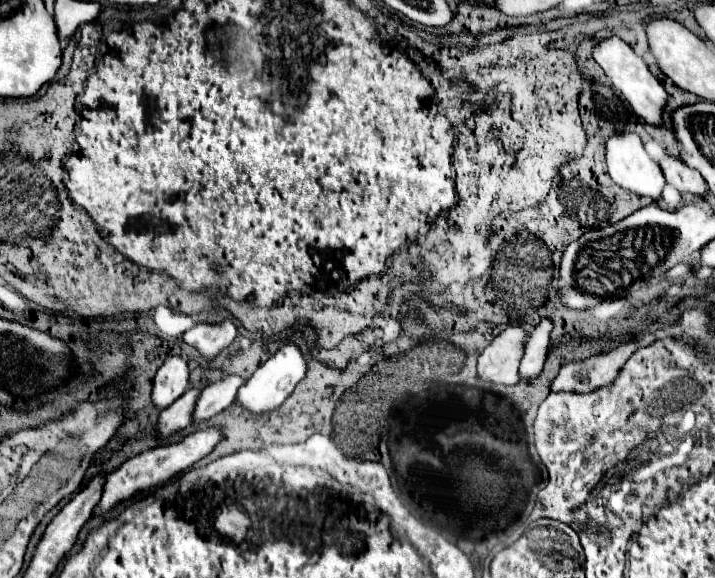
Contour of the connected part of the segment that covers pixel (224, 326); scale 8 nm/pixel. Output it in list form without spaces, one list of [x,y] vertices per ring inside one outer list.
[[[224,320],[220,324],[200,322],[188,332],[184,332],[184,342],[196,346],[208,360],[212,360],[220,350],[232,344],[236,334],[236,326],[230,320]]]

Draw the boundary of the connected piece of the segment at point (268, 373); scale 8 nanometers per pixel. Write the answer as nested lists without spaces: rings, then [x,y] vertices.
[[[284,344],[278,348],[276,354],[272,354],[254,374],[250,380],[246,380],[244,388],[240,388],[236,402],[246,406],[252,414],[262,414],[262,412],[270,412],[276,410],[296,388],[296,384],[306,376],[308,372],[308,364],[304,354],[300,352],[300,348],[296,344]]]

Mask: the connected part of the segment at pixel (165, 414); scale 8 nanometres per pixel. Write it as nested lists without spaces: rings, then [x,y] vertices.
[[[190,386],[174,404],[170,404],[160,412],[160,420],[158,420],[160,436],[170,436],[176,430],[182,430],[192,424],[192,412],[198,396],[200,396],[200,388]]]

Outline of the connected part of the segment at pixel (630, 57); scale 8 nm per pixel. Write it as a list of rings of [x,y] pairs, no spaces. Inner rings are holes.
[[[618,36],[604,38],[598,44],[594,44],[592,58],[600,64],[600,68],[604,70],[604,74],[610,78],[612,86],[632,104],[632,108],[634,108],[634,112],[638,116],[642,116],[650,124],[660,124],[662,108],[666,104],[666,90],[656,80],[656,76],[652,76],[652,72],[648,70],[646,62],[634,52],[634,48],[630,44],[626,44]]]

